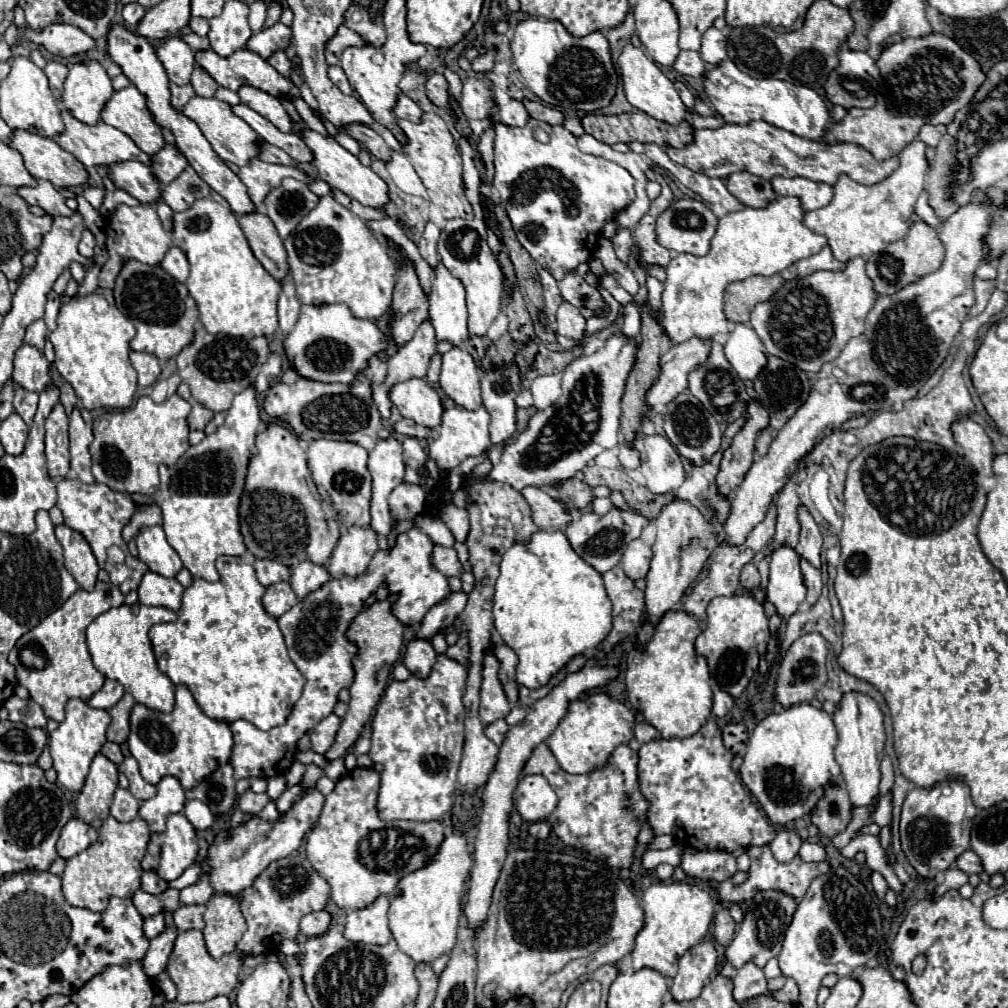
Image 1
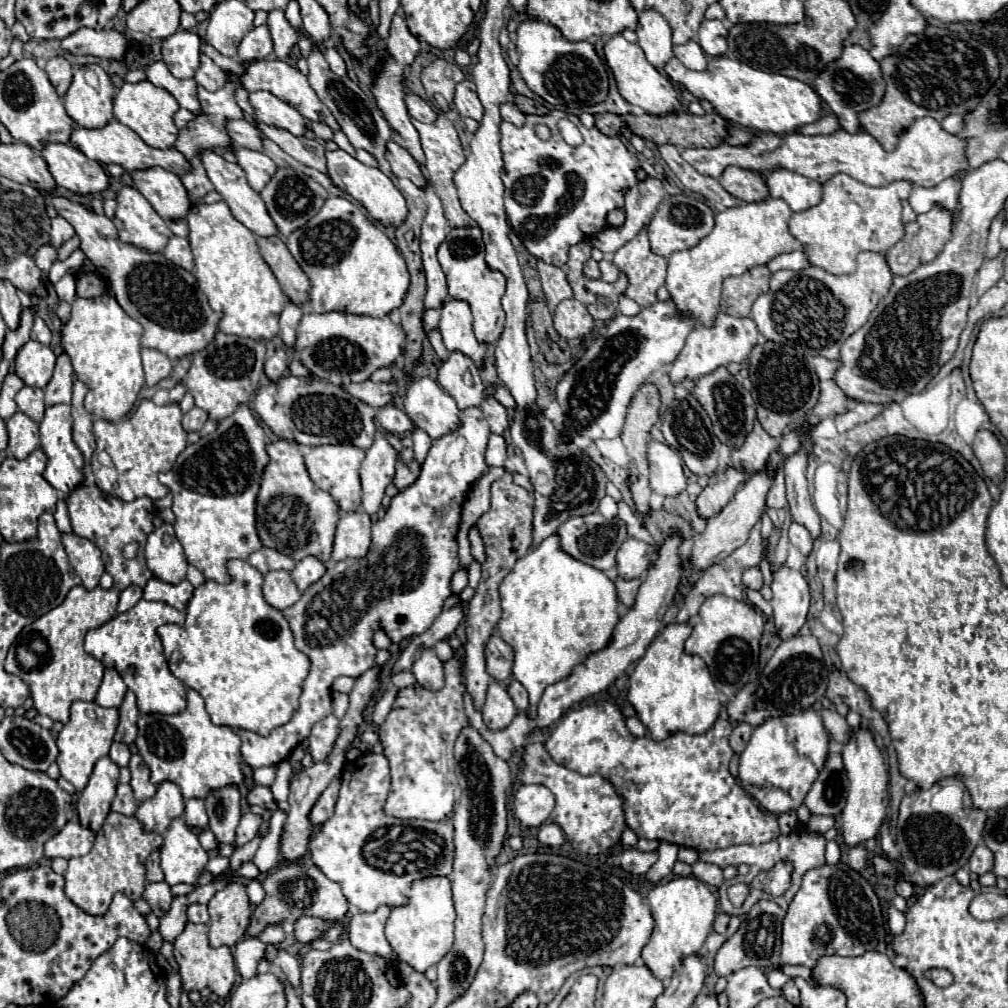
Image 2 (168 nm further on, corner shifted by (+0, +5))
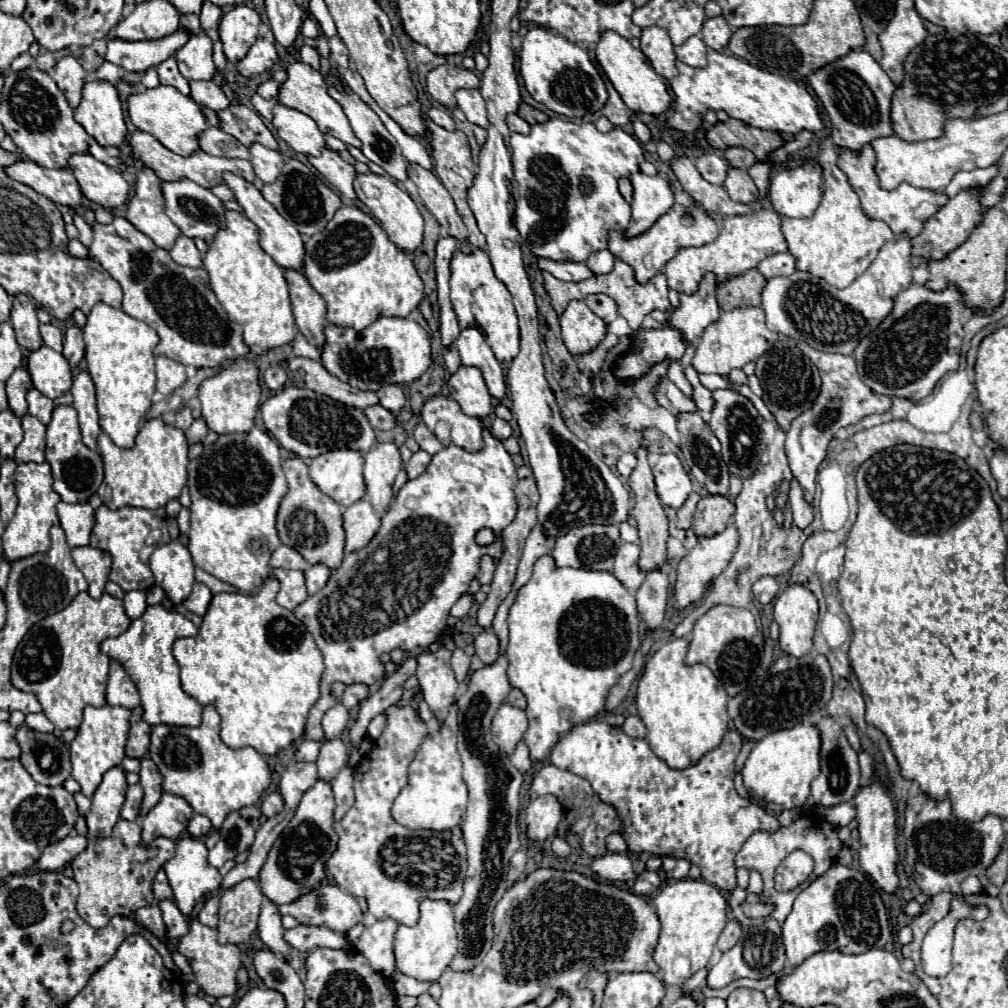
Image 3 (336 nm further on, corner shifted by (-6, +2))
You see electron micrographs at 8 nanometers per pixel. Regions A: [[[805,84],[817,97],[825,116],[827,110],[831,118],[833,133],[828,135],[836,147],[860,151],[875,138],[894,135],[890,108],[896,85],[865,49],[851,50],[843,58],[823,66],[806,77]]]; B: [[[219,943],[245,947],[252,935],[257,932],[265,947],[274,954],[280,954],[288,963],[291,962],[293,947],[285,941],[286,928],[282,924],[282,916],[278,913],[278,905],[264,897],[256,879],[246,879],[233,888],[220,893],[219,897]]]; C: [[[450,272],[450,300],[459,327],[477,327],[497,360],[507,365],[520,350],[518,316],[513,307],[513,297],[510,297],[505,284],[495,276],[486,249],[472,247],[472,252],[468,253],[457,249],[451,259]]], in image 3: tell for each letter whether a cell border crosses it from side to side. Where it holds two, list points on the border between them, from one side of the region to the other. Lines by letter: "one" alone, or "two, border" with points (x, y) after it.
A: one
B: two, border (264, 897), (258, 914), (257, 931)
C: one

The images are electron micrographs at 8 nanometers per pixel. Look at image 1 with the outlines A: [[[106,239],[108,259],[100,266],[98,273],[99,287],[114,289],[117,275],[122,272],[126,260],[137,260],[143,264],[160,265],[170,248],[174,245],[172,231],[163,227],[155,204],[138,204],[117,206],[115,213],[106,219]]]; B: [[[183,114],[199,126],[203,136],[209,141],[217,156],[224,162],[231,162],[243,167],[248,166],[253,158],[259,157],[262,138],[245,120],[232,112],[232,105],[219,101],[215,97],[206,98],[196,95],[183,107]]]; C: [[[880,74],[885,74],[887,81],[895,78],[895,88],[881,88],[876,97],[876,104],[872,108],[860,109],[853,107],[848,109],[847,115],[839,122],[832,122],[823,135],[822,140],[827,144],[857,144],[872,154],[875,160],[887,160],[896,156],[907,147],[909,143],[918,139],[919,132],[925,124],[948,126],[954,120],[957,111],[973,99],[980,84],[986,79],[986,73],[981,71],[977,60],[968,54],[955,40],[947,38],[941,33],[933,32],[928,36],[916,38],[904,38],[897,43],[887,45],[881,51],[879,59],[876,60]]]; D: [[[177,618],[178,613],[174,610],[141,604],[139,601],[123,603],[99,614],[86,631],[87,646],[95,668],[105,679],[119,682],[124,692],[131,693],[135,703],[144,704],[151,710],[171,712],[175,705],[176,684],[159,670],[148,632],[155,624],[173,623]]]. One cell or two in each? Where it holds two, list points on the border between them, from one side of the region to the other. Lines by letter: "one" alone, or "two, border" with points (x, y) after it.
A: one
B: one
C: one
D: one

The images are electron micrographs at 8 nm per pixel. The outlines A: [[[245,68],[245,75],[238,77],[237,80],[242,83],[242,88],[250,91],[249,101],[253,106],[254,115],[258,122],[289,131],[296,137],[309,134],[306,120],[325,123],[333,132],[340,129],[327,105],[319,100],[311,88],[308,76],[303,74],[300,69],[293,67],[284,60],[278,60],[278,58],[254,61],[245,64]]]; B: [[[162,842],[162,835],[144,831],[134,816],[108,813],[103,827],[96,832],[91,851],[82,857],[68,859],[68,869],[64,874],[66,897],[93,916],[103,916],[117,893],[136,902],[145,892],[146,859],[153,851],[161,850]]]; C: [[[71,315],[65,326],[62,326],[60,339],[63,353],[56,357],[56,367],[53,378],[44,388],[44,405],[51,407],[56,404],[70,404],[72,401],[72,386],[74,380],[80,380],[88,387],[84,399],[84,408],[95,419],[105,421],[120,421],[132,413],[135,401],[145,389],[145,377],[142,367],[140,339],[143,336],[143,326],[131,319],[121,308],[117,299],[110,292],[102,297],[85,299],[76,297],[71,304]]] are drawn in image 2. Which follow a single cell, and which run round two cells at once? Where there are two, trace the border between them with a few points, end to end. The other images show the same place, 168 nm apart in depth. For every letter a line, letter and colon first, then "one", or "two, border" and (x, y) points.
A: two, border (250, 93), (255, 90), (267, 90), (290, 104), (306, 119)
B: one
C: two, border (64, 352), (70, 358), (75, 378)

